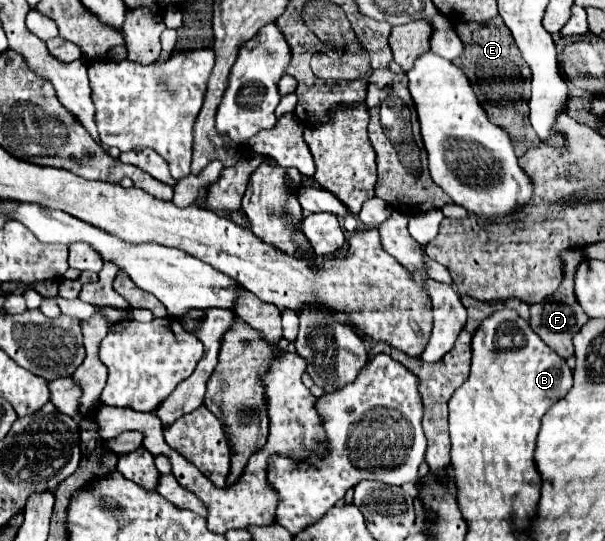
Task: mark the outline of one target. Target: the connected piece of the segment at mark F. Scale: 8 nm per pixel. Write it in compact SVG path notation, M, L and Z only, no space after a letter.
M568 250L568 252L564 252L564 280L562 280L558 292L552 294L546 302L530 306L530 312L532 312L532 316L530 316L532 330L562 358L570 358L574 354L572 338L588 322L588 316L584 314L584 310L580 308L580 304L578 304L578 300L574 296L574 272L576 272L580 260L584 260L584 254L580 250Z

